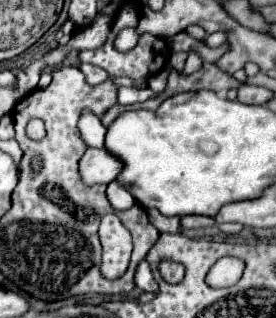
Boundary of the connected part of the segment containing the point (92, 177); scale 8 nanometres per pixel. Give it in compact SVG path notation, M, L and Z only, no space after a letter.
M86 148L84 156L78 162L80 178L86 186L92 184L110 184L122 170L118 158L108 154L104 148Z

